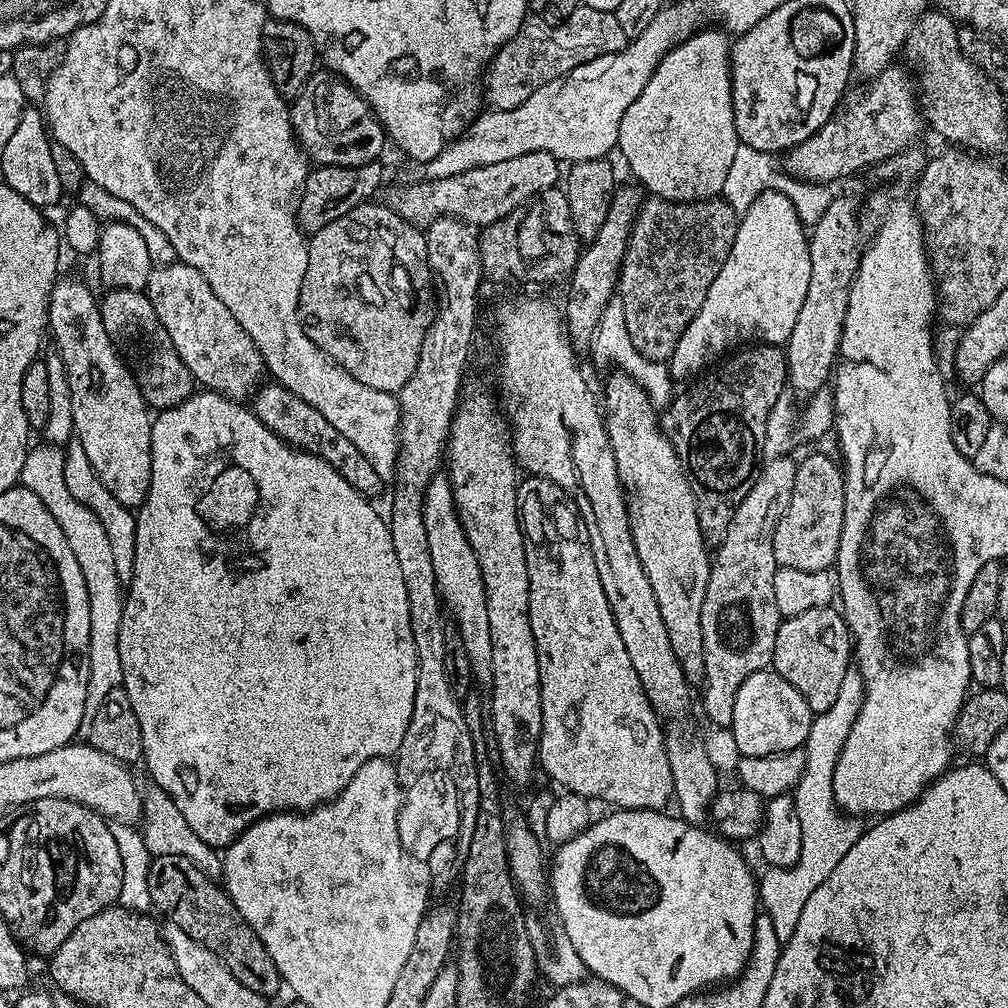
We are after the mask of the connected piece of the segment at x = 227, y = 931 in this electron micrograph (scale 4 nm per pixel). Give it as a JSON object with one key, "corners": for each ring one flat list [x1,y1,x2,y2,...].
{"corners":[[178,854,153,856,148,889,152,908,160,911,167,923,186,930,186,934,190,934,194,942,206,946,206,950,214,950,242,986,250,986,250,990,263,996,275,997,275,992,282,988,282,981,278,966,274,966,274,958,270,958,270,950,266,950,254,930,250,930,250,922,242,918,238,906,234,906,223,887,198,870,190,858]]}

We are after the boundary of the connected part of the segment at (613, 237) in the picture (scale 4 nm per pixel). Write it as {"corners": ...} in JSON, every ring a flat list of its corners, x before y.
{"corners":[[635,183,632,184,626,185,625,188,624,185,617,187,614,198,610,202,610,214,606,214,606,222,602,222,602,230,590,241,586,250,581,251,578,262,567,281,569,284,566,331,568,339,580,350,584,347,587,349,593,343,596,327,599,326,600,313,620,283,620,267,628,249,632,223,636,221,640,206,646,199,645,193]]}

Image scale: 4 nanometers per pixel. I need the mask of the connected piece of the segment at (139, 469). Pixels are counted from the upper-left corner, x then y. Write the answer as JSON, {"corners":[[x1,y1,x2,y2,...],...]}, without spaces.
{"corners":[[68,276,57,279,52,285,48,299,48,323,50,336,56,339,55,351,60,353,66,378,70,386,70,407,74,409,74,429,90,464,102,480,103,486,113,494,122,506,136,510,144,503,150,490,150,434,152,433,153,413,140,392,137,377,120,362,116,354,114,337,106,334,102,326,102,314,97,297,80,280]]}

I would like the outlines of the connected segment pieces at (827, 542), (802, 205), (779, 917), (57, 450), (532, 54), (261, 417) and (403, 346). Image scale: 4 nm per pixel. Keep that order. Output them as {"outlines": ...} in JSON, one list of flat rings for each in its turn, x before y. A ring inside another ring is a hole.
{"outlines":[[[812,452,804,461,801,459,797,463,790,506,774,530,774,558,779,567,807,572,827,572,835,565,838,544,842,542,846,494,844,469,833,460,824,452]],[[740,143,738,151,734,154,734,162,730,165,729,172,726,173,722,199,734,211,742,214,746,210,750,210,750,206,763,192,782,191,795,206,798,218,803,222,805,229,810,230,822,218,822,214,826,214,826,210,830,210,830,202,834,198,833,189,826,184,796,180,794,177,785,174,781,165,777,161,775,164,772,160,775,160,773,153,759,152,754,150,754,146,746,146]],[[850,674,842,678,842,694,838,694,834,706,830,710,815,713,810,734,804,739,804,769,794,789,794,799,798,810,798,823,802,826,802,854,798,854,798,862,789,868,765,867,764,877,758,880,758,904,763,915,770,918,774,926,774,934,778,934,778,942,783,946,790,942,794,929,798,926,798,917,810,894,830,878,834,866,846,858,846,850,858,842,862,824,856,818,842,817,841,809,834,798,834,766,838,766,838,758,842,754,842,746,846,746,846,738,850,738,850,730,854,726,854,718,858,718,858,710,864,701,864,681,859,675]],[[37,443,29,447,26,462,22,462,19,483,23,487,34,490,38,498,54,514,58,526,62,526,62,534,66,534,66,542,70,542,70,551,78,558,78,566,82,569,82,578,86,578,86,594,90,598,90,678,86,686,85,721,98,714,98,706,106,699,110,690,121,687,122,658,118,658,118,626,122,626,122,606,125,589,122,587,114,566,114,555,109,545,105,527,94,512,78,502,66,488,63,478,64,448,55,444]],[[579,7,563,17,561,24,547,24,545,17,540,14,532,14,524,21,524,25,510,38,508,44,503,44,498,54,488,63,488,67,482,77,482,96,489,109,497,112,514,110,514,106,522,106,538,86,546,86,546,82,554,82,554,78,565,76,570,70,582,66,588,60,598,58,602,54,610,54,622,50,628,43,626,34,622,34,622,26,618,26,618,18,615,12,603,12,602,10,590,10]],[[264,382,257,387,251,397,250,410,256,415,258,422,262,422,262,426,278,434,278,438,282,438,288,444,314,446,316,455,330,462,330,466,334,466,338,474,342,474,342,478,350,482,350,486,354,486,365,496,376,498,380,487,385,487,385,480,375,472,374,466,370,466,367,458,358,451,358,446,354,446,354,442,346,442,346,437,335,426,330,426,330,422,326,422,326,418,322,418,322,414,318,414,318,410,314,410,310,402,302,402,298,394,286,390,275,382]],[[369,202,367,204,359,204,353,212,353,219,360,220,369,229,365,236,356,238,349,226,347,225,349,219,344,217,340,220,330,222,330,226,322,226,322,230,311,233,308,240,308,261,306,262,305,277,302,278,302,290,300,291,300,323,304,325,306,334,308,337,320,347,320,351,327,354,330,359,336,361,343,368,348,371,358,382,362,382,362,386,370,386,374,390,379,392,391,392,393,394,399,393,402,386,406,386,406,382,414,374,414,370,418,366,418,354,422,350,422,338,426,338,426,330,432,325,433,313,427,312,422,308,422,292,420,291,420,284,417,283,419,278,417,273,421,270,424,276,431,275,430,266,428,265,428,258,424,255,422,249,424,246,425,233,421,231,419,227,410,222,406,222,402,217,394,211,387,203,376,204,377,202],[396,264,400,264,400,270,398,270,400,276,407,276,408,288,397,288,394,283,394,276,392,280,392,271,395,270],[400,296,412,297,411,306,414,307,410,312,402,311,402,304,408,304,408,300,400,300]]]}

